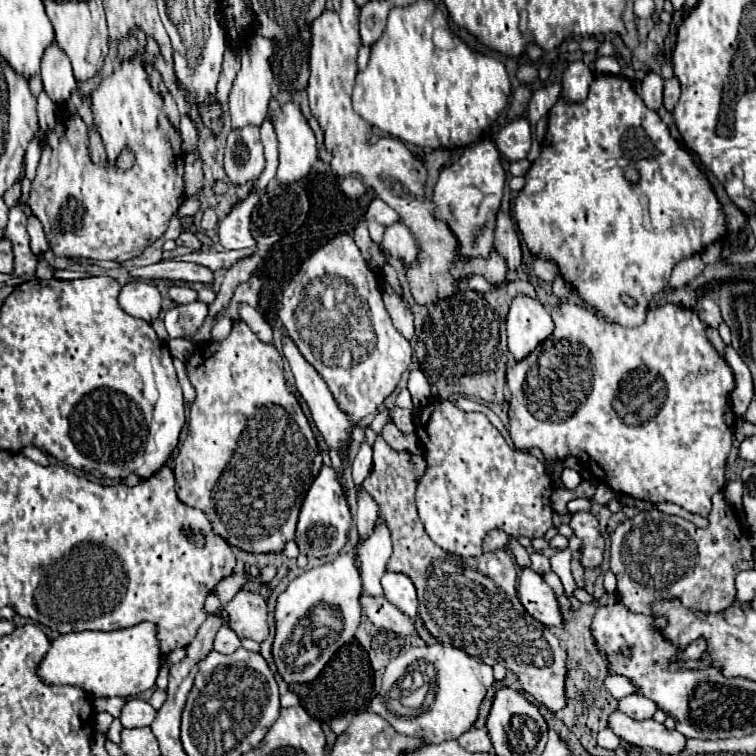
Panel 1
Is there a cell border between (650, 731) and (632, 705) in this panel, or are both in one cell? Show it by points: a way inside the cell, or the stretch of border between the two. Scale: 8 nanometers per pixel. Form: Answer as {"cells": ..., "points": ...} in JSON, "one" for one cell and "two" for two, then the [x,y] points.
{"cells":"two","points":[[618,709],[634,720],[642,721],[653,718]]}

